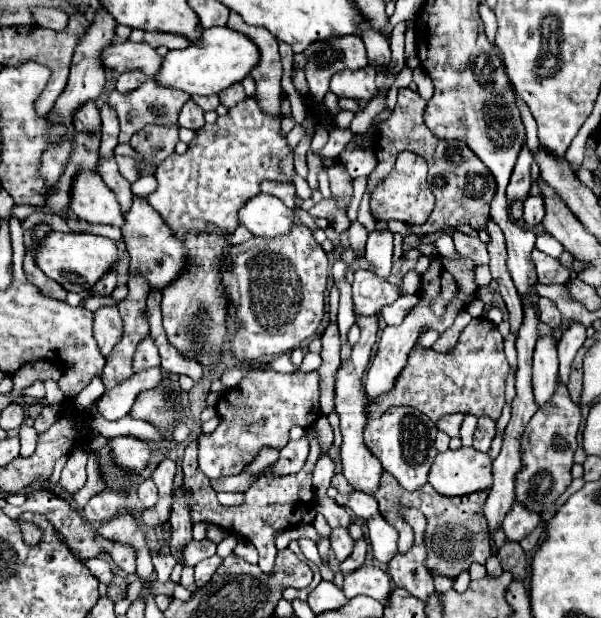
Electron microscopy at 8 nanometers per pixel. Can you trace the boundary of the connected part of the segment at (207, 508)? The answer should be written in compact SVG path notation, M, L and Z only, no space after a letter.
M308 436L312 446L304 464L304 468L298 474L290 476L278 476L274 472L264 472L248 490L246 490L246 500L242 506L222 506L216 500L216 490L210 486L208 476L198 468L198 442L190 442L186 446L184 458L182 458L182 470L184 470L184 486L192 492L192 522L206 520L208 524L216 524L224 528L230 534L238 534L240 538L252 542L260 554L258 566L264 574L270 574L274 568L274 558L276 558L276 536L286 532L288 528L294 528L302 524L302 516L314 506L314 486L312 486L312 470L320 454L318 440Z

